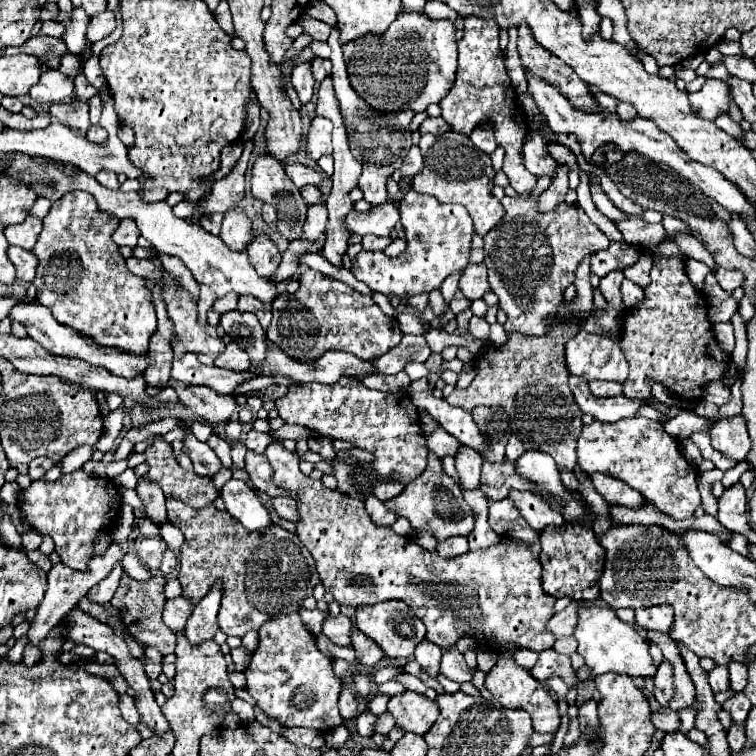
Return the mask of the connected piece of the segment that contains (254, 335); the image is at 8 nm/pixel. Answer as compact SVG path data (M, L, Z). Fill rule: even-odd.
M237 309L227 311L221 315L221 327L235 343L239 343L239 347L251 353L251 369L265 359L265 331L253 313L243 313Z

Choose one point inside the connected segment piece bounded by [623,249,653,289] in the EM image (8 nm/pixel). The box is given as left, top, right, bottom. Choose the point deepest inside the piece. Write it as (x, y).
(639, 273)

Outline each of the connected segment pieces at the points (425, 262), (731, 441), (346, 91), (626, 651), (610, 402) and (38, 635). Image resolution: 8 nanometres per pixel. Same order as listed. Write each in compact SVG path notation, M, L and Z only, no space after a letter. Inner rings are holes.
M407 191L401 197L401 223L407 233L407 249L403 255L391 259L383 251L361 251L351 261L351 273L367 283L377 293L417 295L439 289L443 279L455 271L461 271L471 257L473 221L463 205L439 203L433 195Z
M743 415L719 419L709 431L711 445L733 461L743 461L751 449L751 439L747 437L747 427Z
M333 27L331 35L329 35L329 47L331 47L331 63L333 63L333 87L335 87L335 95L339 99L341 105L341 113L347 125L347 133L349 133L349 141L351 141L351 153L355 155L357 161L363 163L363 173L359 177L359 189L365 195L365 201L371 203L371 207L377 207L381 203L389 201L389 193L385 189L385 179L401 167L403 157L409 153L411 149L411 131L409 131L409 121L413 117L413 113L373 113L373 109L351 89L349 79L347 79L347 71L345 71L345 61L343 61L343 51L341 51L341 43L339 43L339 29Z
M595 605L581 607L579 621L575 625L573 635L579 641L577 653L593 669L591 677L601 675L601 673L609 673L609 671L645 677L645 675L655 675L655 671L657 671L653 667L653 659L649 655L647 641L643 641L629 623L623 623L611 607L595 607Z
M569 377L569 387L581 411L593 415L599 421L617 421L623 417L631 417L641 407L637 399L629 399L625 395L611 397L611 399L599 399L591 393L589 385L581 377Z
M113 541L111 547L109 547L109 551L107 551L105 555L95 555L95 557L89 559L89 565L87 565L85 571L69 569L63 561L55 563L55 565L51 567L51 571L47 573L49 585L47 585L45 599L43 599L43 603L39 605L37 615L35 615L35 619L31 621L31 627L29 627L29 631L27 631L27 645L39 647L41 641L45 641L45 639L49 637L51 629L53 629L55 625L59 625L59 617L63 617L63 613L67 613L67 609L71 609L71 605L77 605L79 599L81 599L93 585L97 585L99 581L103 581L103 579L111 573L113 565L115 565L121 557L123 557L123 551L121 551L119 543Z

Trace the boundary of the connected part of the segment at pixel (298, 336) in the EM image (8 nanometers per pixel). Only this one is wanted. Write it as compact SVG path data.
M307 269L299 283L295 295L283 293L275 299L273 319L267 329L267 337L291 357L307 361L321 357L327 349L343 349L363 361L373 361L399 345L403 333L397 319L387 317L371 297L313 269Z

